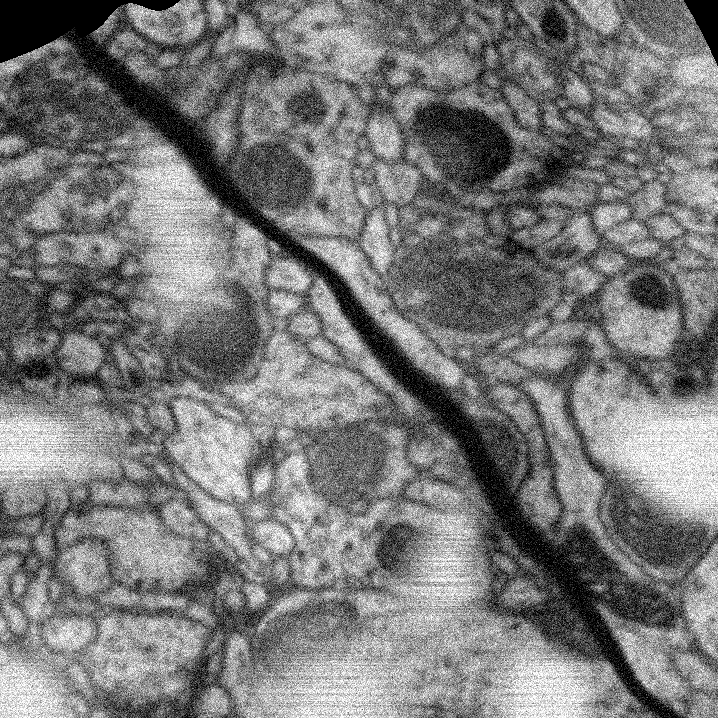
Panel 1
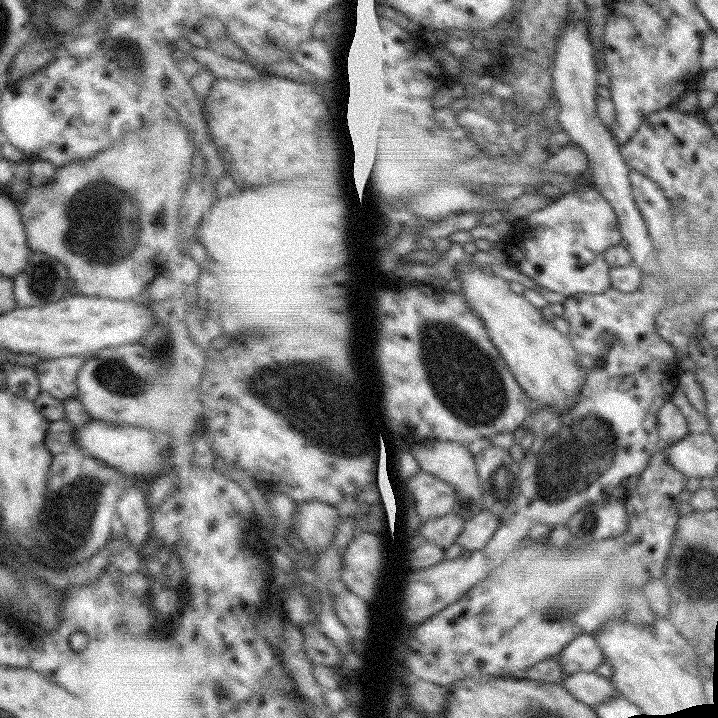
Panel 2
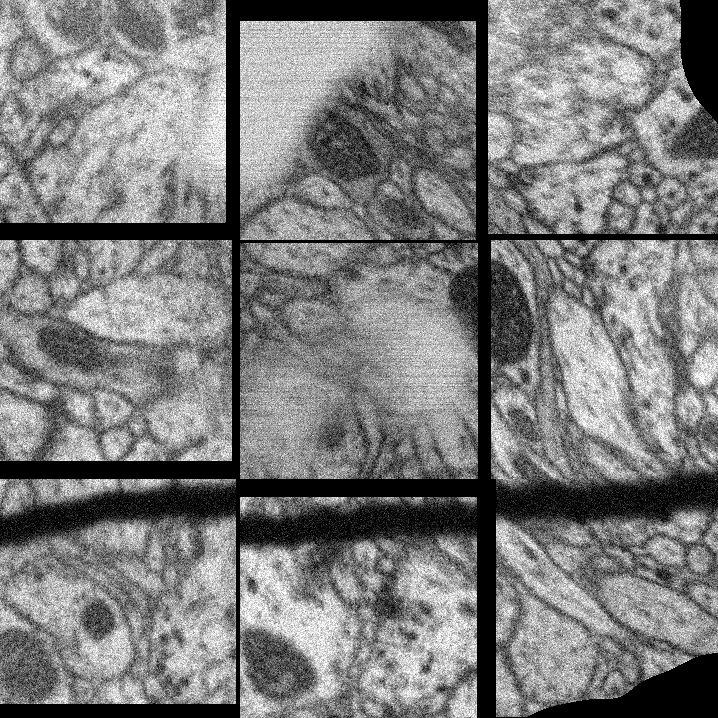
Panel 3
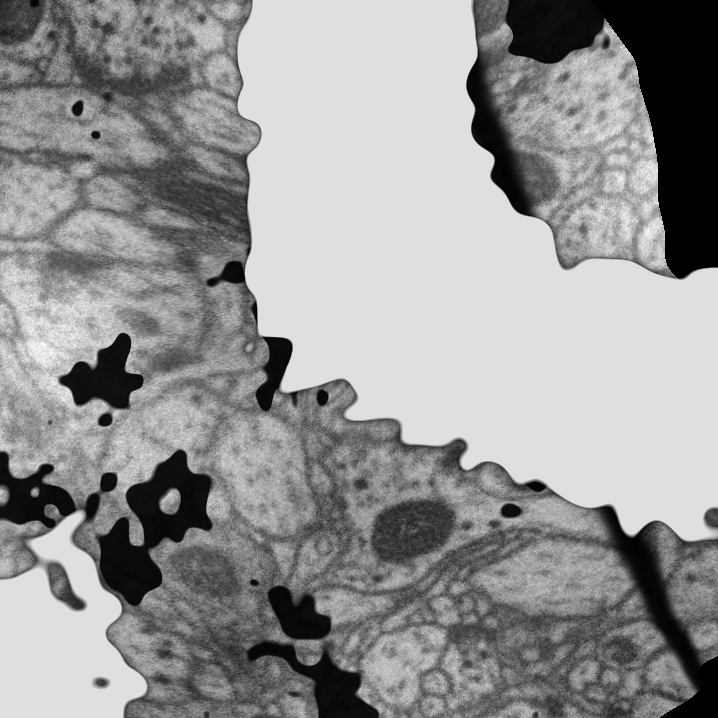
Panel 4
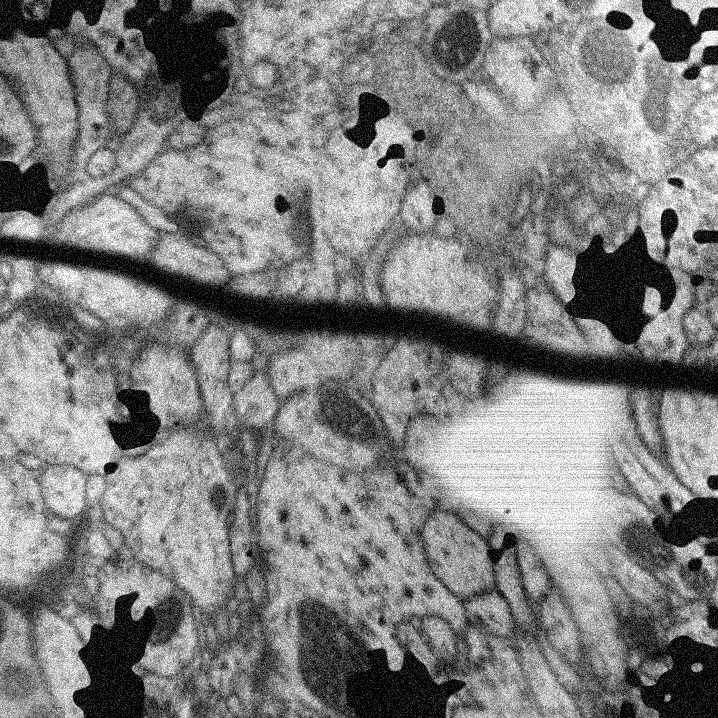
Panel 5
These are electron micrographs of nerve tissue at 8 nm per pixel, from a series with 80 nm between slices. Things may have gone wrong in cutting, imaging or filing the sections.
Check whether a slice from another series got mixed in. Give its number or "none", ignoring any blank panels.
1

